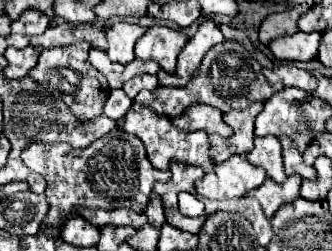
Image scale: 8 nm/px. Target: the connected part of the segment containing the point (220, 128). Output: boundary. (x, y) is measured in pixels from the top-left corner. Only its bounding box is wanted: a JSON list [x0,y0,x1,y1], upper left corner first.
[172,105,232,137]

